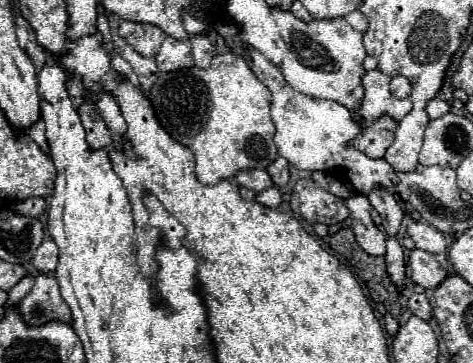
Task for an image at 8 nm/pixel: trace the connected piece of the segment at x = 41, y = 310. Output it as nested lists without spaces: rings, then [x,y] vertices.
[[[39,274],[31,292],[17,306],[29,326],[41,326],[49,320],[71,322],[71,310],[59,294],[53,274]]]

